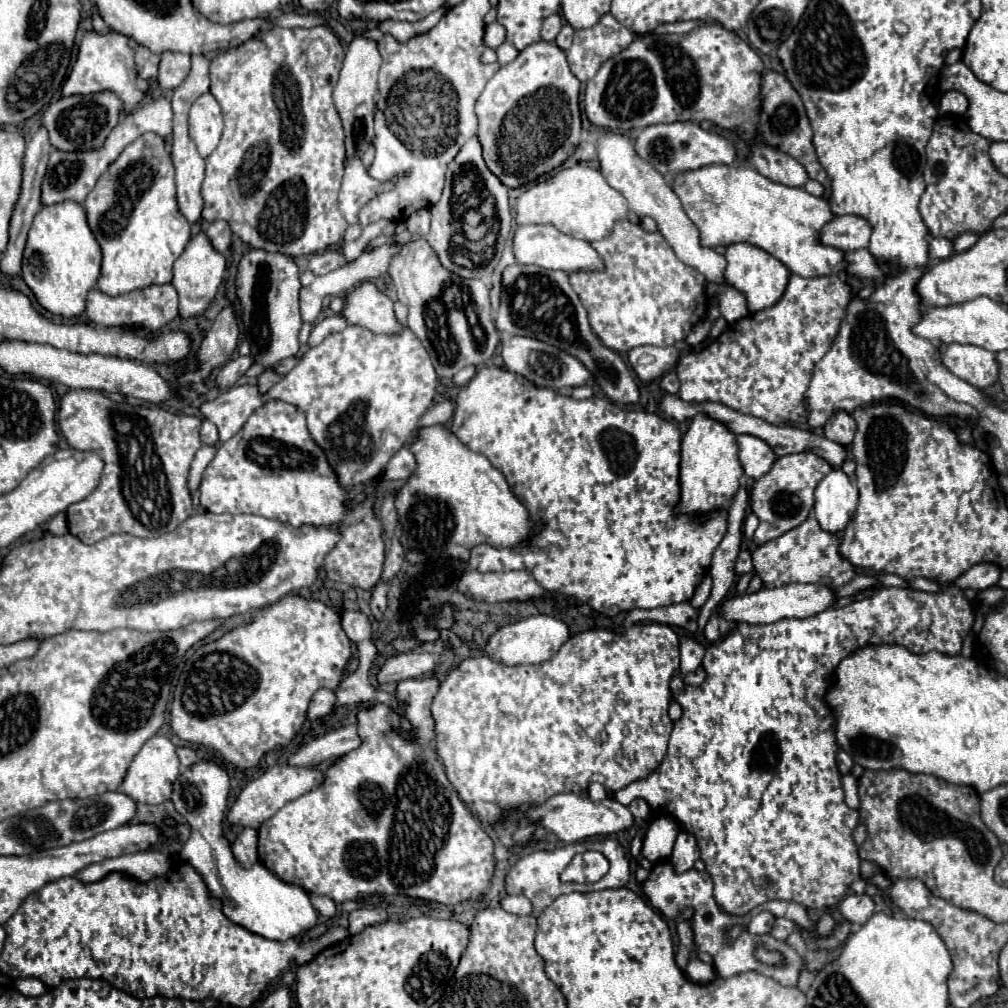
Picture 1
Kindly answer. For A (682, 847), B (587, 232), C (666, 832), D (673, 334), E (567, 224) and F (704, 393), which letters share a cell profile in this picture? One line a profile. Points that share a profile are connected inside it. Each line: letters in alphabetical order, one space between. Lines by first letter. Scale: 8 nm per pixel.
A
B E
C
D
F

